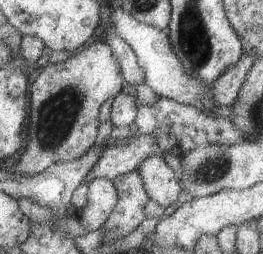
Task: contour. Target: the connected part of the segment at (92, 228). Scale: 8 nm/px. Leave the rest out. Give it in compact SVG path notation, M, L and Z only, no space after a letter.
M104 178L91 181L88 185L87 205L77 213L80 223L87 227L87 234L95 234L104 228L118 202L119 193L114 181Z

